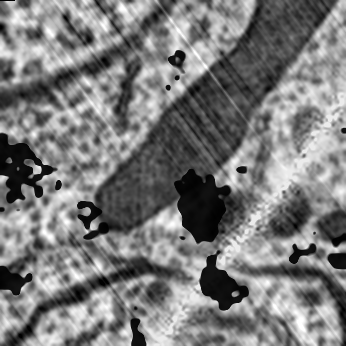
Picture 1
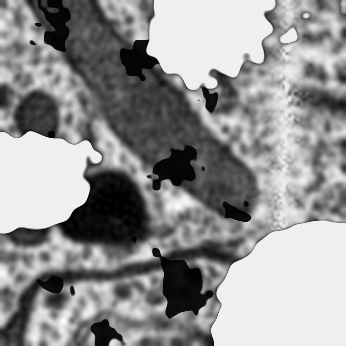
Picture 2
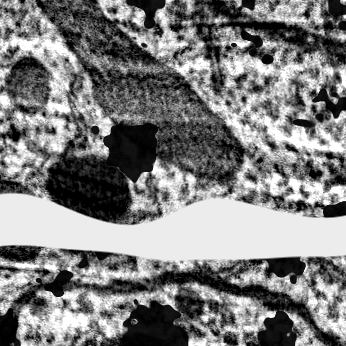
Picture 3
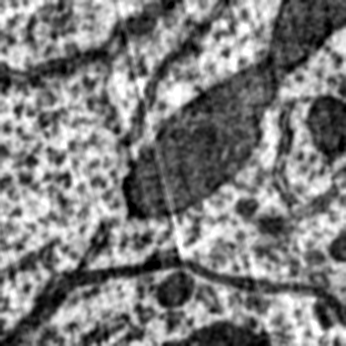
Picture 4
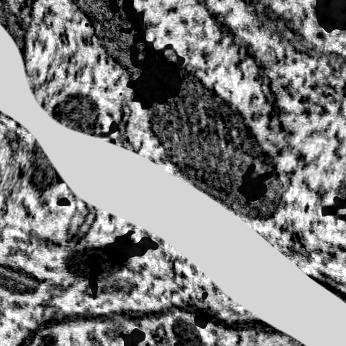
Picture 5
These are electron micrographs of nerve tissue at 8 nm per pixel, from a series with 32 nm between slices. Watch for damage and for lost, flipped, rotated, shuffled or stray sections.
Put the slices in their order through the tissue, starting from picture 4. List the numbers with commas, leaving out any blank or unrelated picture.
4, 5, 3, 1, 2

